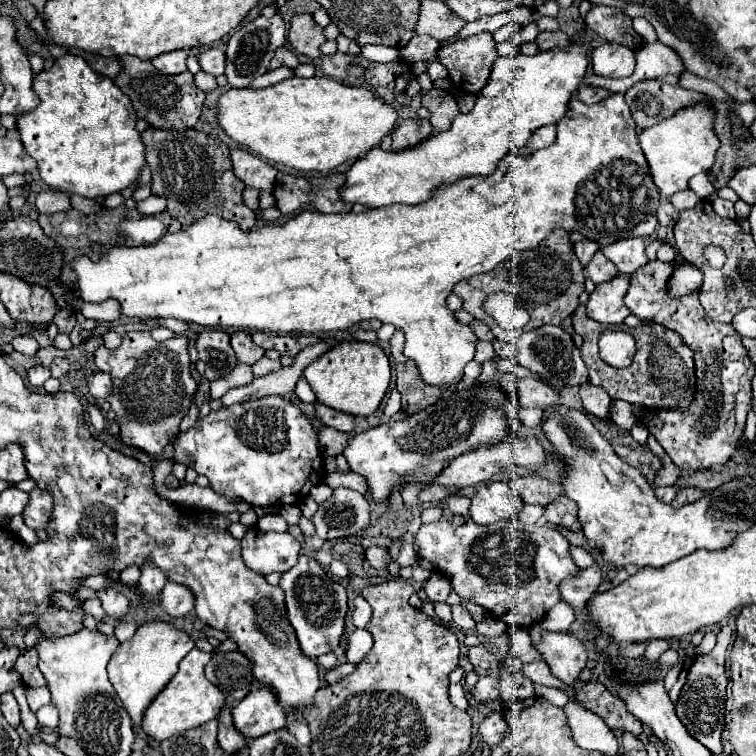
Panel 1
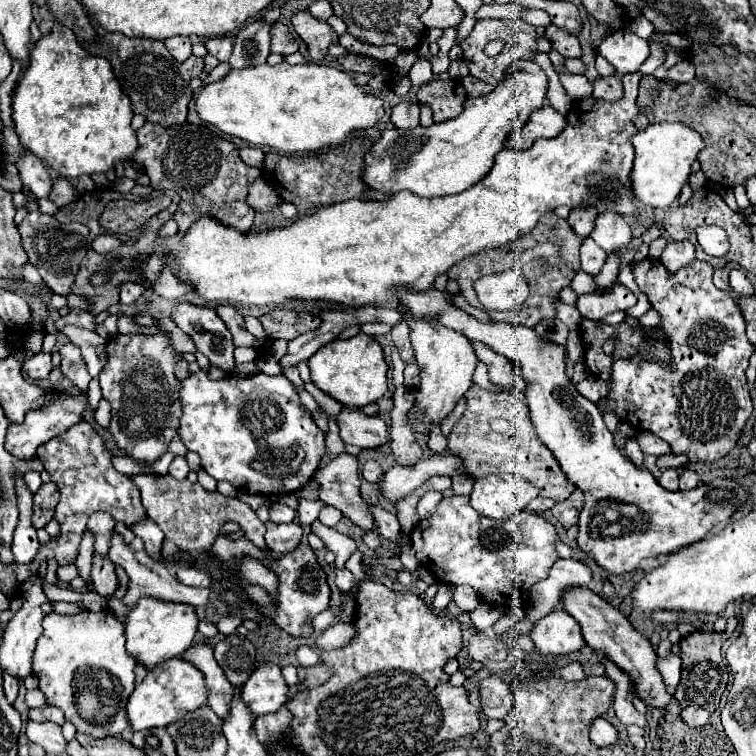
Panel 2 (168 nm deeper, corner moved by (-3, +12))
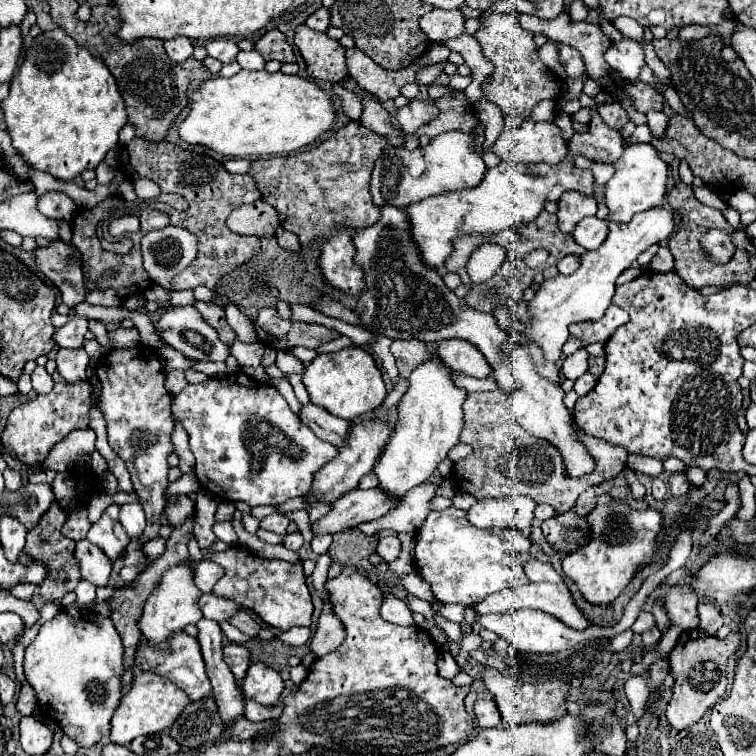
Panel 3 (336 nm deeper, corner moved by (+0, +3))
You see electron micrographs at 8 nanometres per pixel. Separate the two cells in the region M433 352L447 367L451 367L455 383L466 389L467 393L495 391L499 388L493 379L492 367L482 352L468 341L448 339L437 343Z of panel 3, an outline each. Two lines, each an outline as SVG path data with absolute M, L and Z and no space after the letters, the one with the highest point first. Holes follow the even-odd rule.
M448 339L437 343L433 352L438 354L452 371L479 379L493 376L492 367L477 347L462 339Z
M453 371L453 379L458 387L466 389L467 393L495 391L495 389L499 388L493 376L479 379Z

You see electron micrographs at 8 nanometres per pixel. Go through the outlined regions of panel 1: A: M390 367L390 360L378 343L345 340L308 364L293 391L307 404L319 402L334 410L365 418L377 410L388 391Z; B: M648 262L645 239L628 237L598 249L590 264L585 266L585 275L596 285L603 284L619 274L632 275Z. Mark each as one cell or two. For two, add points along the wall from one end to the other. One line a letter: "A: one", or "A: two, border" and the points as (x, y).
A: two, border (303, 376), (311, 389), (318, 401)
B: two, border (601, 249), (611, 261), (620, 273)

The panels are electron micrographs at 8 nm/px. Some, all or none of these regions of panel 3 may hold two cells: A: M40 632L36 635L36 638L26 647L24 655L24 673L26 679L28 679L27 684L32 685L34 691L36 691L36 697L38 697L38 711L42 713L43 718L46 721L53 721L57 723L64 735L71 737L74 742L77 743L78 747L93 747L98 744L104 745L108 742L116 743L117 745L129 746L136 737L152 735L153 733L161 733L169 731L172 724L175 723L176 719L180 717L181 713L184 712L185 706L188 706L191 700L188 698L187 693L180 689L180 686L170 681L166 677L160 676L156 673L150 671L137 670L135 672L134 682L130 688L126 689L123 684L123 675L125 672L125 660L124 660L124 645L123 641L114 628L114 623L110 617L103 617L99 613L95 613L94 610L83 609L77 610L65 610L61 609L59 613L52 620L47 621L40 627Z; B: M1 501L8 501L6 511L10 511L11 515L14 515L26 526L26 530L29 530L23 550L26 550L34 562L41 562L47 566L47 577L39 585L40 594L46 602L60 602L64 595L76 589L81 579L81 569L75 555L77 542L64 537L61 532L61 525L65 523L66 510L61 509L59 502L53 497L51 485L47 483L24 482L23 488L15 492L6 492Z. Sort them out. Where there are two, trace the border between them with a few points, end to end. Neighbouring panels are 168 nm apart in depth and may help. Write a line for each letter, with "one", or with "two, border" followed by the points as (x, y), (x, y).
A: two, border (126, 689), (119, 706), (111, 716), (109, 730), (109, 739), (111, 741)
B: two, border (54, 499), (39, 517), (36, 524), (29, 530)

